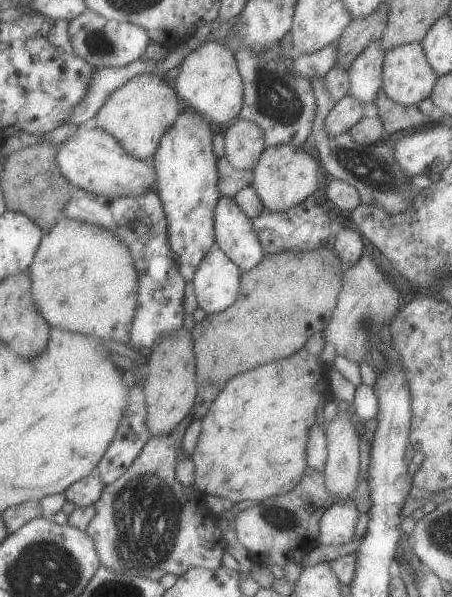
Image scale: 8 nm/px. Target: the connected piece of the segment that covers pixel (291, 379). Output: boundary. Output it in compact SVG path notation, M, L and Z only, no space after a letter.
M319 332L293 356L267 363L231 379L204 418L203 431L194 453L198 466L197 485L205 495L222 496L236 504L243 500L262 502L286 495L303 482L310 467L309 445L311 433L317 425L319 406L333 400L329 366L321 359L326 344L326 332Z

